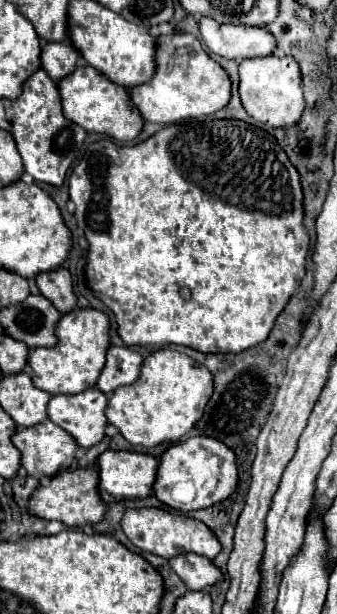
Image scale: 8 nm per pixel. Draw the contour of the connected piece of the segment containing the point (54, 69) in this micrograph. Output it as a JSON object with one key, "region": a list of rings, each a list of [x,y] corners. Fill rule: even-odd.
{"region":[[[44,43],[42,47],[42,69],[54,79],[60,81],[68,77],[76,69],[76,61],[80,59],[80,51],[70,43]]]}

